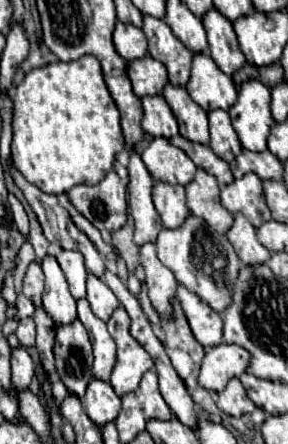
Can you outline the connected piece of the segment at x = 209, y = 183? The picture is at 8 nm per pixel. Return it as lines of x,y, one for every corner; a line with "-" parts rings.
197,170
193,182
185,186
187,190
187,206
193,216
203,218
215,232
225,234
233,224
233,214
225,212
219,202
219,184
207,172

